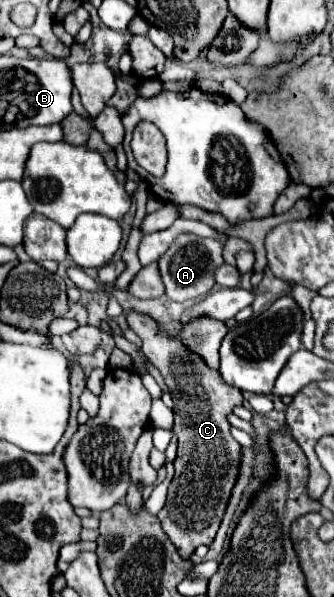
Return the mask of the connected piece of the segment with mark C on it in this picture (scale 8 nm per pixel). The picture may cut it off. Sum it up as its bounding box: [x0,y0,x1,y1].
[126,313,244,557]

